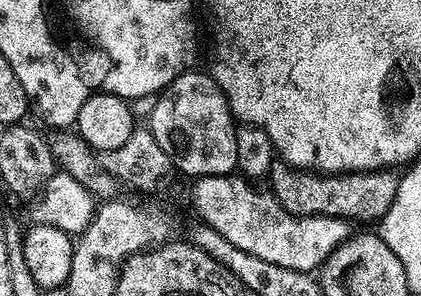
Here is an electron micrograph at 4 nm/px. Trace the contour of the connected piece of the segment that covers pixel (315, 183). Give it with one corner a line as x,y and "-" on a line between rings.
276,159
270,174
270,192
276,202
295,217
337,217
349,223
376,223
386,215
386,211
390,211
390,203
394,203
394,195
398,191
398,177
394,174
392,171
373,171
325,175
298,169
283,159

